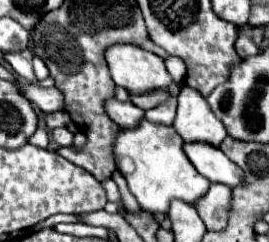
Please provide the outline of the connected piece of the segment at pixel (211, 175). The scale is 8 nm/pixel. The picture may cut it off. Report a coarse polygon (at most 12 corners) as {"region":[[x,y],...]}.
{"region":[[185,144],[209,182],[243,186],[243,170],[215,146]]}

